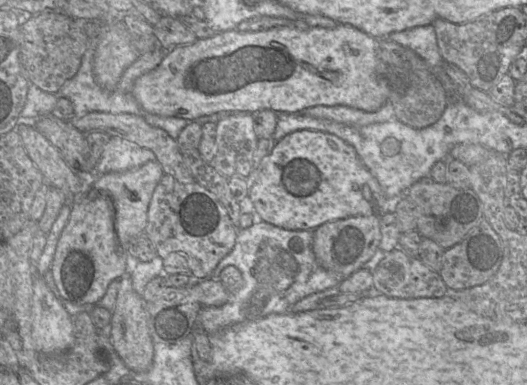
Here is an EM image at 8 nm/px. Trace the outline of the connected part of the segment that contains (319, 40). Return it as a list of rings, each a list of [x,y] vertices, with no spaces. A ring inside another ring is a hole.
[[[346,24],[307,30],[284,26],[255,32],[229,30],[167,50],[155,69],[135,80],[132,94],[149,113],[190,122],[216,113],[254,114],[262,109],[270,109],[277,114],[300,113],[318,105],[344,105],[375,112],[389,98],[388,85],[377,74],[377,53],[378,39]]]

